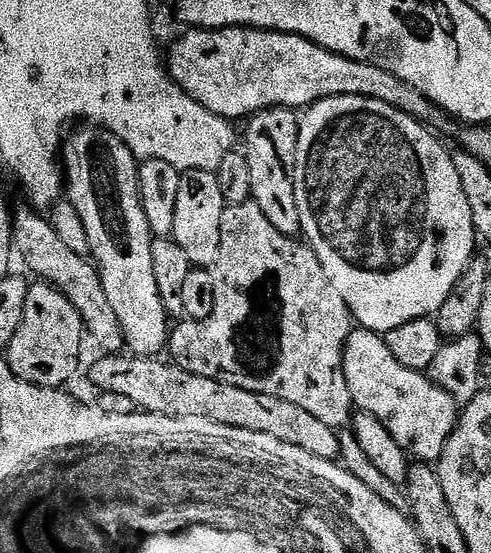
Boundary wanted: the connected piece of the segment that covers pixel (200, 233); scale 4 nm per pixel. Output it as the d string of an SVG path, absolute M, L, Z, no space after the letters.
M186 169L180 172L171 201L173 213L171 237L183 249L192 266L212 266L219 255L219 239L222 213L226 209L227 200L223 195L221 185L217 179L218 174L212 170Z

